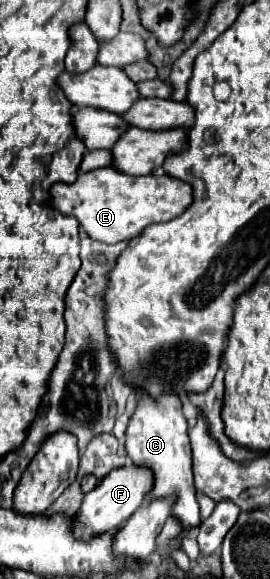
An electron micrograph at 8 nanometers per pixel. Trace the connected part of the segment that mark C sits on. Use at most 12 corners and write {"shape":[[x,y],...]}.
{"shape":[[141,394],[125,448],[153,472],[149,500],[175,496],[183,530],[201,516],[181,400]]}

